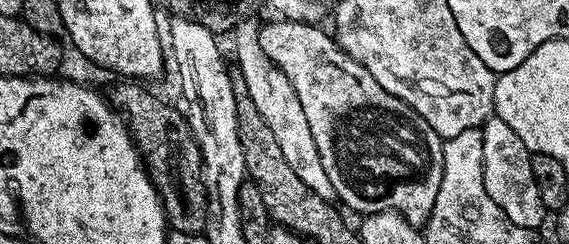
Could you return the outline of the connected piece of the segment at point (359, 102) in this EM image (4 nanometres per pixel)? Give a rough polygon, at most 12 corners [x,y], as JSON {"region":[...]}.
{"region":[[319,24],[260,46],[337,198],[427,226],[444,141]]}

